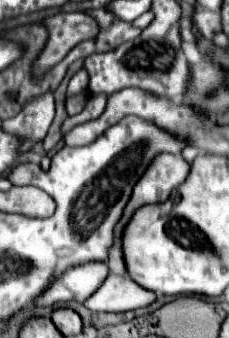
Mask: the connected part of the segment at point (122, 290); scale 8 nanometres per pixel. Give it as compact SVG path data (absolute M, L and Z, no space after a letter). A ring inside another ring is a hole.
M110 274L108 280L84 302L94 312L128 312L146 308L156 300L156 294L144 290L128 276Z

